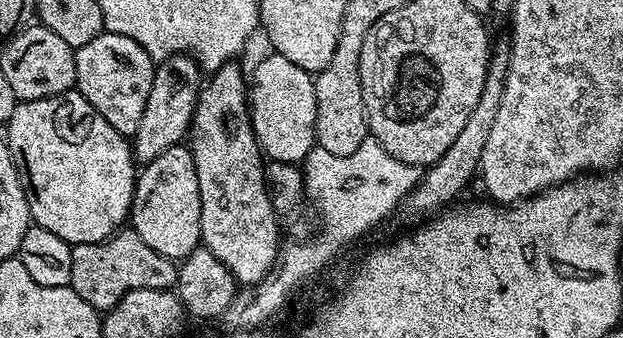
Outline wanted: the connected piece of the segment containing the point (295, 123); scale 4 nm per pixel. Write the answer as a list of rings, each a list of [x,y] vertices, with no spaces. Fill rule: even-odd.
[[[268,54],[268,57],[250,72],[250,111],[256,140],[260,143],[261,153],[269,161],[299,165],[306,158],[306,154],[310,154],[310,150],[317,147],[316,82],[313,73],[294,66],[294,62],[286,62],[286,58]]]

